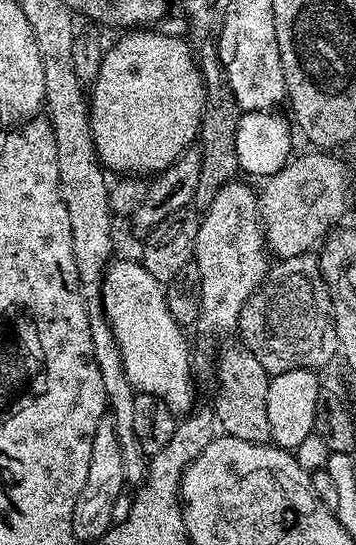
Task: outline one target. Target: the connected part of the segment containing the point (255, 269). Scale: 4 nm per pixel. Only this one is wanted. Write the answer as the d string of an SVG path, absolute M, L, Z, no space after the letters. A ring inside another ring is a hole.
M231 181L224 184L222 188L220 188L218 192L216 193L216 197L212 197L212 201L210 202L210 204L208 204L206 208L204 208L204 214L201 216L201 218L199 218L199 221L198 221L198 232L196 233L196 237L194 238L194 254L192 256L192 261L200 269L200 313L202 314L202 316L199 317L198 322L196 324L197 330L200 329L202 331L231 331L233 332L235 328L237 328L238 326L238 318L240 317L240 309L244 309L244 305L248 301L248 297L252 297L252 293L254 292L254 290L258 288L258 284L261 283L263 279L265 279L266 272L269 271L272 266L272 259L271 259L271 256L268 254L268 248L266 246L266 233L265 231L262 230L262 221L261 221L260 212L258 209L258 195L256 194L255 188L253 191L253 189L250 188L248 184L238 183L238 182L239 181Z

